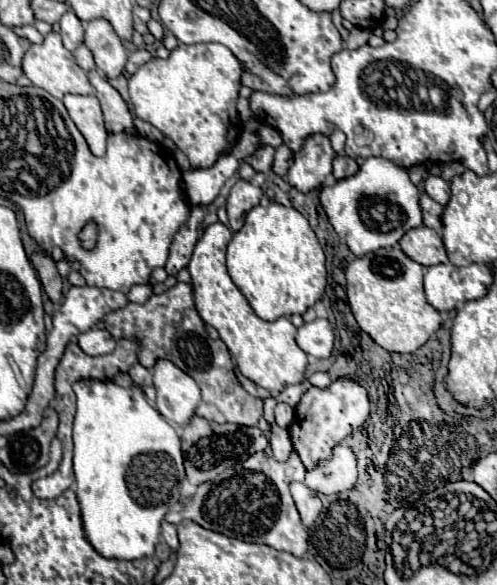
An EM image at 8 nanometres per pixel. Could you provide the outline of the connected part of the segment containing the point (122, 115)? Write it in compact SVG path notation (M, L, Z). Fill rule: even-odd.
M97 70L87 72L87 76L89 76L89 82L97 90L97 98L103 108L107 132L113 134L113 132L123 132L127 128L133 128L133 116L131 116L129 108L127 108L125 100L121 98L121 94L109 84L109 80L105 76L101 76Z

